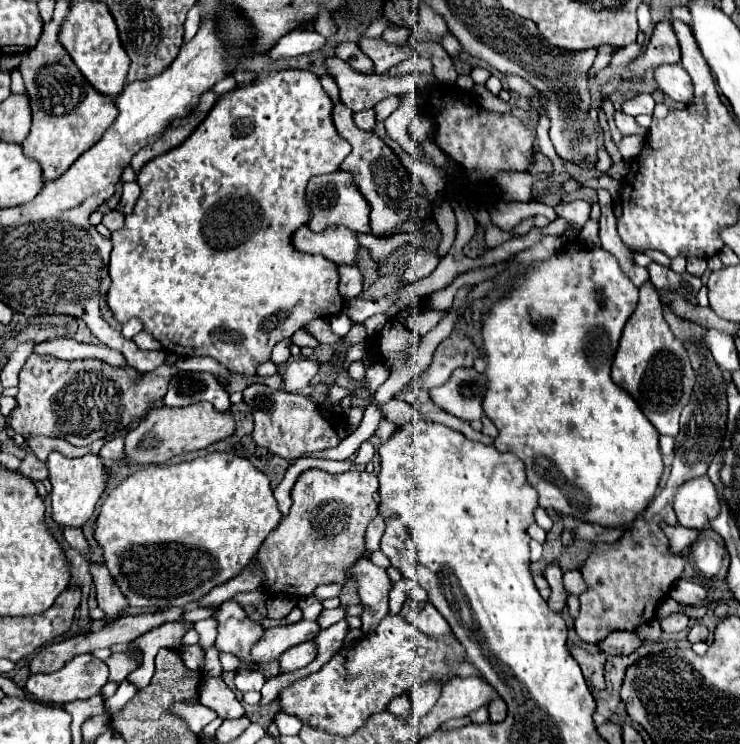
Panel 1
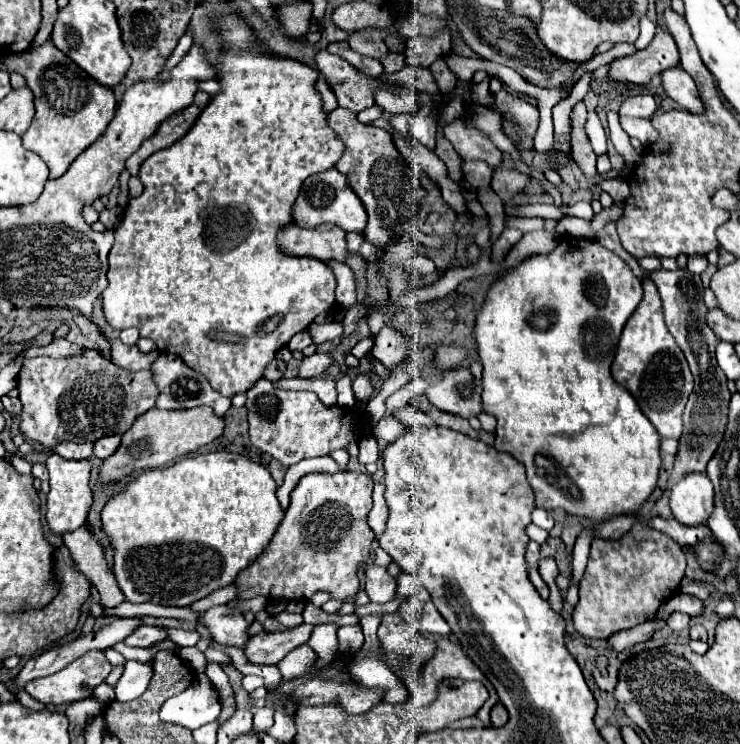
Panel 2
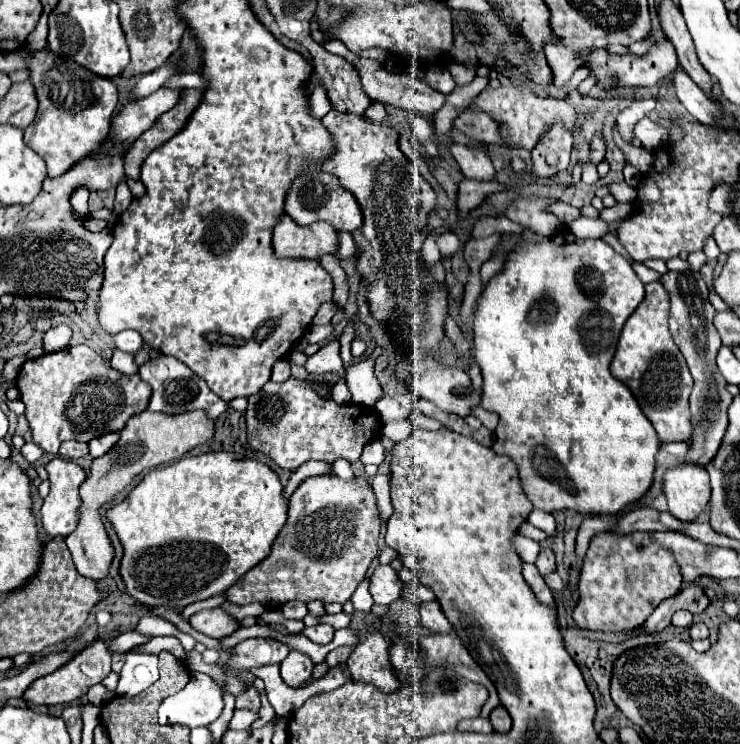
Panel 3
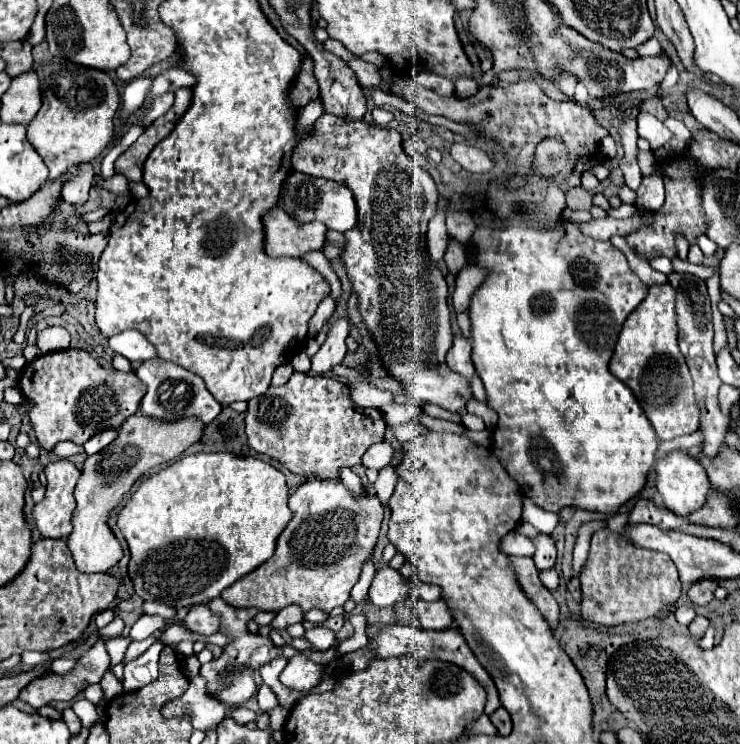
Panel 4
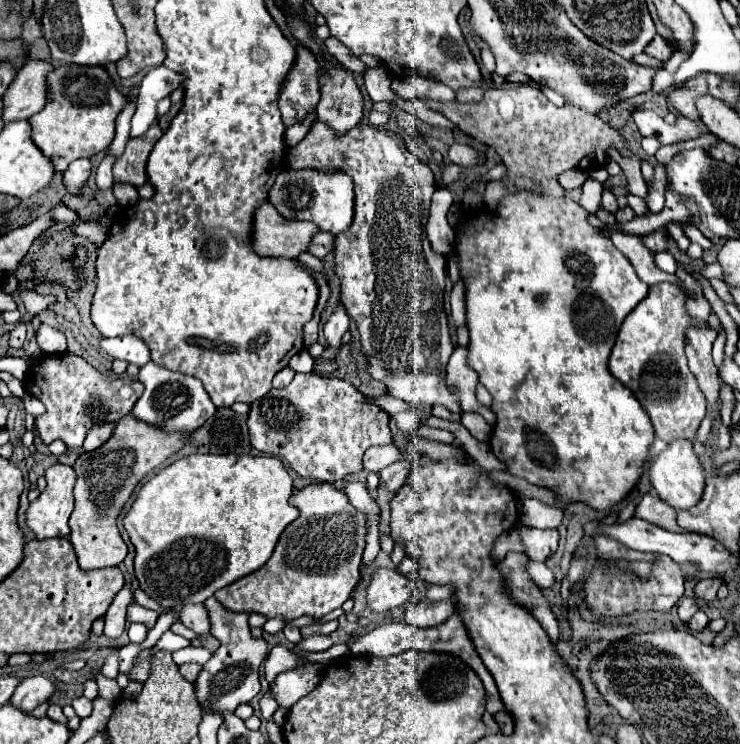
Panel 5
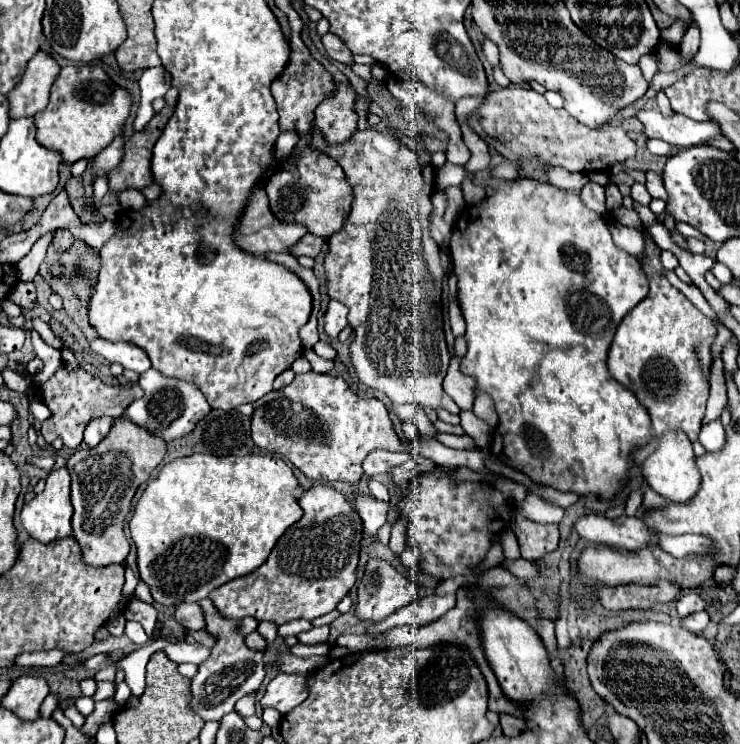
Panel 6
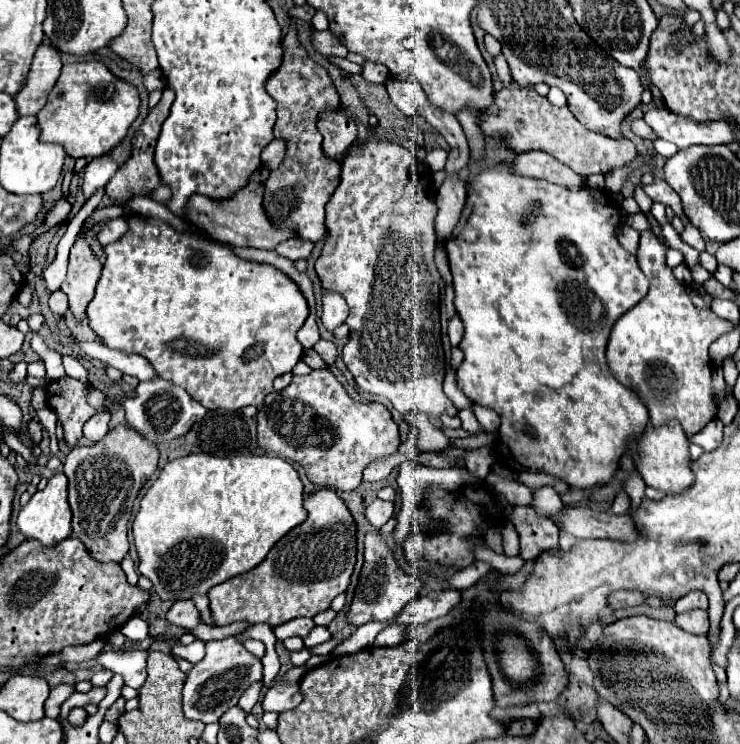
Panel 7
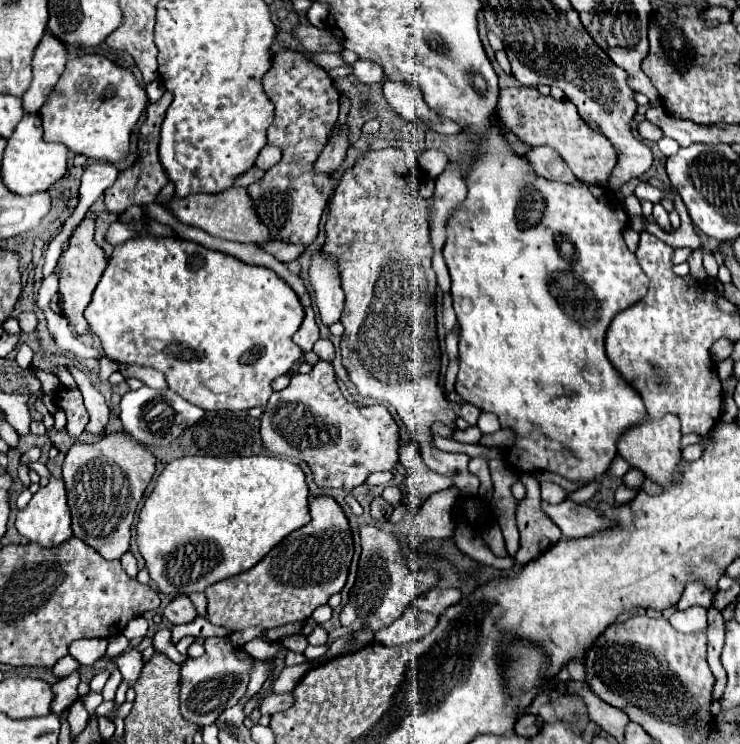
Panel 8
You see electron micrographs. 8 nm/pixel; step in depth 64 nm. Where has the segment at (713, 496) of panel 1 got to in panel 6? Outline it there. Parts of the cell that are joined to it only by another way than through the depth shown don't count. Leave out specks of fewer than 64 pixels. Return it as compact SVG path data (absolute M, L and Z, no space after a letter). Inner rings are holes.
M666 432L666 434L658 436L656 440L658 440L658 448L642 462L644 480L648 482L648 486L652 490L662 494L666 500L672 500L672 502L690 500L700 486L700 474L694 464L692 442L688 440L688 436L684 436L684 432L674 432L674 434Z

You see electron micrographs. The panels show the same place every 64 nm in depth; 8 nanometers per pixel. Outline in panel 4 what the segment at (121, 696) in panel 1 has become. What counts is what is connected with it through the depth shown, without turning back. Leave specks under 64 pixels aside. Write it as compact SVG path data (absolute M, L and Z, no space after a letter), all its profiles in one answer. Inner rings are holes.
M158 640L142 656L138 656L136 660L132 660L124 666L124 684L122 686L126 692L140 690L142 686L156 680L159 674L159 654L164 646L166 644L162 640Z

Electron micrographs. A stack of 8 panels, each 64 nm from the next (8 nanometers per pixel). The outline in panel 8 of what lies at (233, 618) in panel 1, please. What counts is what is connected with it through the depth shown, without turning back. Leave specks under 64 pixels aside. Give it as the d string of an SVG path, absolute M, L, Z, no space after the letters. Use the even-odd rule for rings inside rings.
M176 596L172 602L168 602L168 606L162 610L164 618L168 618L170 624L184 624L184 622L192 622L196 618L196 610L194 604L190 602L188 596Z

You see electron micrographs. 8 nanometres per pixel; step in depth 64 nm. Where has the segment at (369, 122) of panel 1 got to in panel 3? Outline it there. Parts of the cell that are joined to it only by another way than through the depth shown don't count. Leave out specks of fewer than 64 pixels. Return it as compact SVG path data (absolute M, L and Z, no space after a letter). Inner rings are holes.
M374 102L374 104L364 112L364 116L366 116L366 118L370 118L370 120L374 120L374 122L382 122L388 114L386 114L386 110L384 110L384 106L382 106L382 104Z

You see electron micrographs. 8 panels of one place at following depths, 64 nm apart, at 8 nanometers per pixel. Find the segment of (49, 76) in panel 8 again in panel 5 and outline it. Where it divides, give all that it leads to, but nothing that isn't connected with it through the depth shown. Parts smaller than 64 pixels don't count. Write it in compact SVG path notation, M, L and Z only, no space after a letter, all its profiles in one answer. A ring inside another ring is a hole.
M28 58L24 68L18 72L16 80L10 84L8 92L4 94L4 120L28 120L36 112L40 112L46 104L48 94L48 72L54 66L46 60Z

